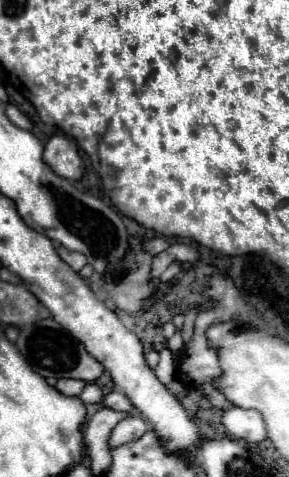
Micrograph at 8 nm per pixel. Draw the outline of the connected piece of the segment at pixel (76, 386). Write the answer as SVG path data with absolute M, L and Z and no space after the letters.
M60 378L60 380L56 382L56 388L58 388L62 394L66 394L66 396L80 396L80 392L82 392L84 386L86 386L86 384L84 384L82 380L72 380L72 378Z

